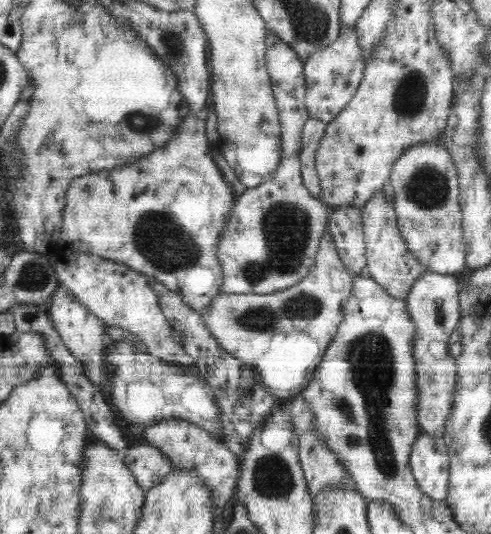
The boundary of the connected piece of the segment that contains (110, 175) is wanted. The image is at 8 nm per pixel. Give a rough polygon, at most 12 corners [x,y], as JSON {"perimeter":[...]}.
{"perimeter":[[206,121],[77,177],[60,243],[204,312],[234,194]]}

